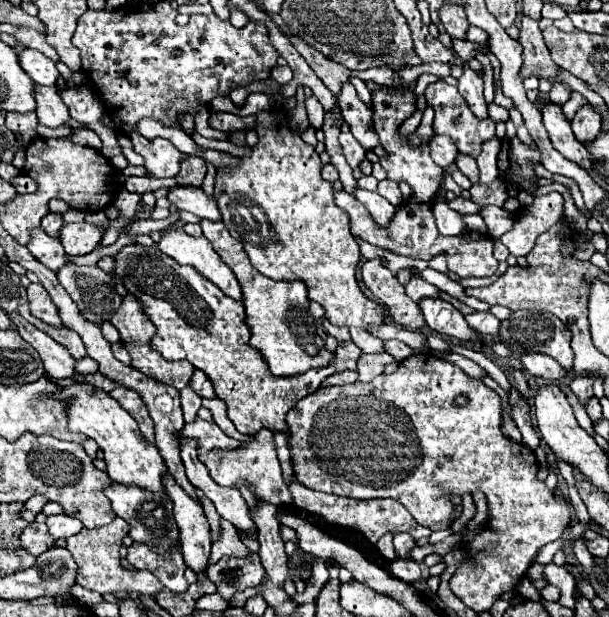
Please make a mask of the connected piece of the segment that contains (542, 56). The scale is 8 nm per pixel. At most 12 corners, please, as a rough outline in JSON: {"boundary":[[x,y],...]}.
{"boundary":[[523,16],[521,78],[547,78],[553,86],[561,68],[545,46],[537,20]]}

